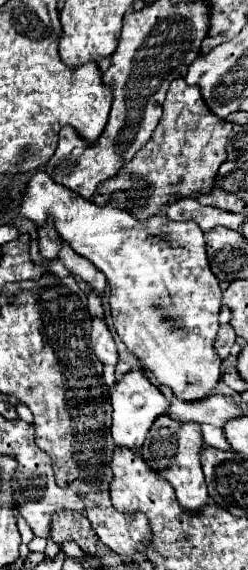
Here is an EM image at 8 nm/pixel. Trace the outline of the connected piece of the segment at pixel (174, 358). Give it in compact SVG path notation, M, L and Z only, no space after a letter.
M43 171L31 177L27 193L21 199L21 215L37 225L43 225L47 215L53 215L59 237L67 241L73 251L87 257L99 271L105 273L111 285L109 303L115 331L127 349L139 359L141 367L147 369L157 383L169 387L173 395L183 401L201 401L213 395L213 389L221 379L221 357L213 347L219 329L217 317L221 309L221 289L219 281L209 269L205 239L199 225L193 221L177 223L165 215L151 217L149 221L137 221L125 209L111 203L99 207L93 201L79 197L71 189L55 183Z

